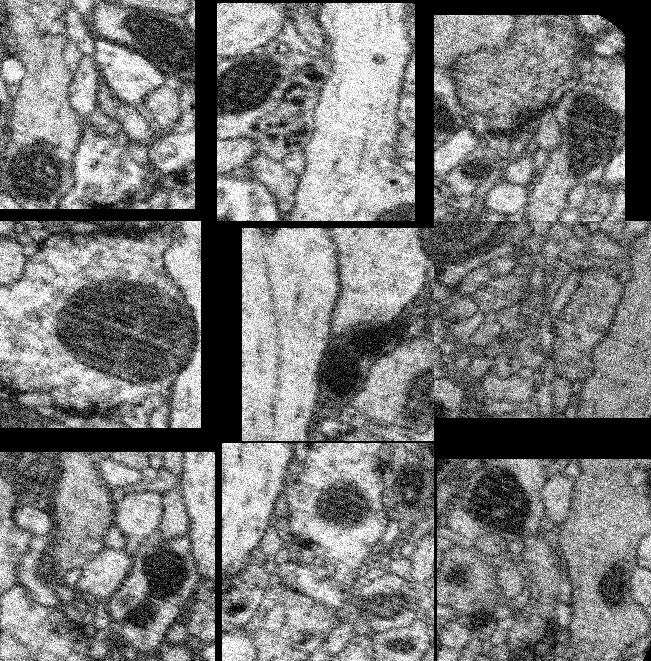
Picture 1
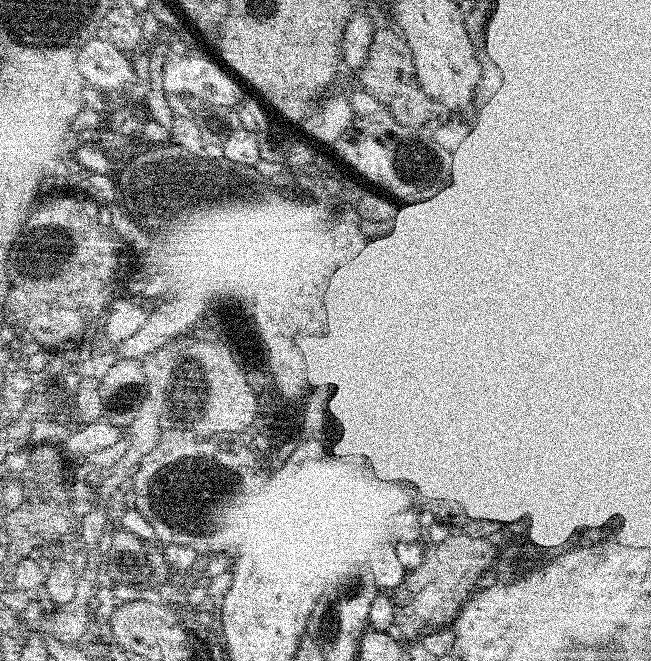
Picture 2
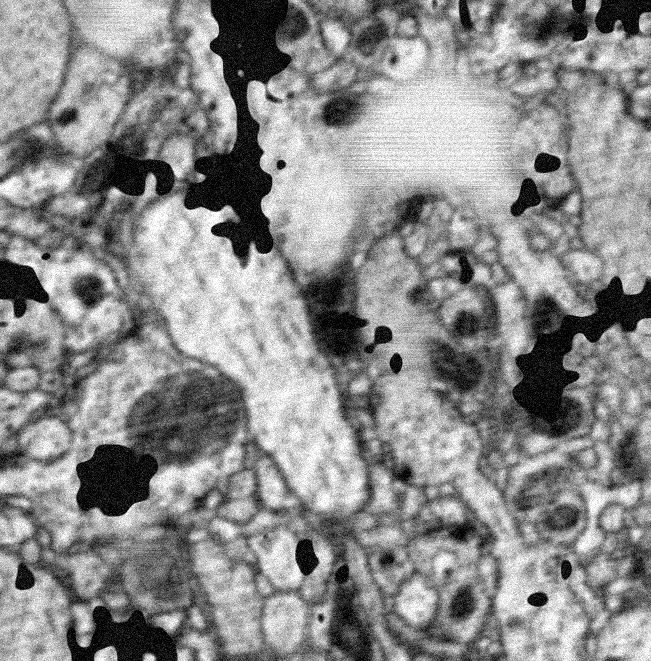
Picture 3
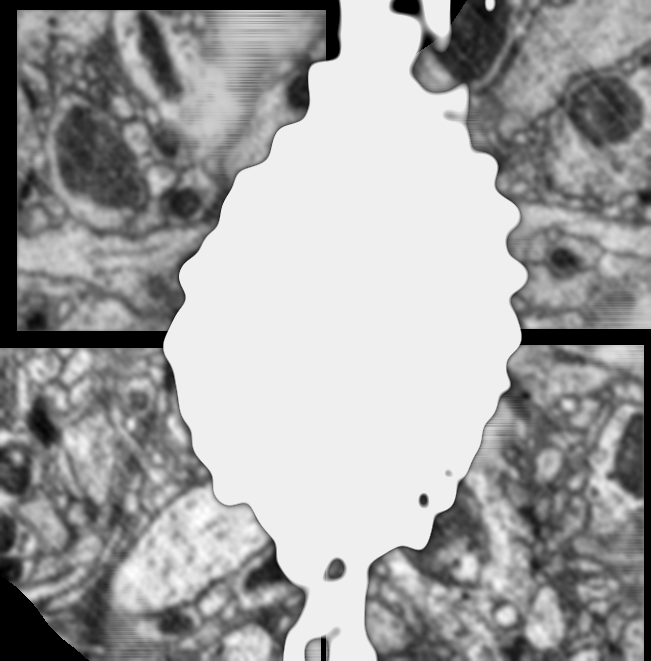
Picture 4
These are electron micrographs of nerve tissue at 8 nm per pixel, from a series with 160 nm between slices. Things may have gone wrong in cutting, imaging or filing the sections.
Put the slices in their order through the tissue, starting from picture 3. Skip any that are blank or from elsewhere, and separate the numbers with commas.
3, 1, 2, 4

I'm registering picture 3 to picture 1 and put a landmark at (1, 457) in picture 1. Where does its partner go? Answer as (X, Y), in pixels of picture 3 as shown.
(128, 582)

